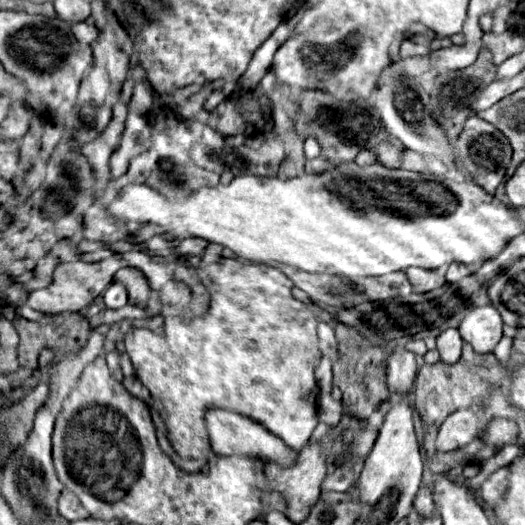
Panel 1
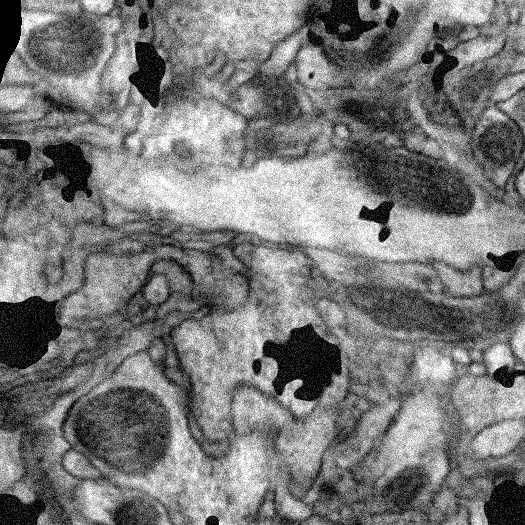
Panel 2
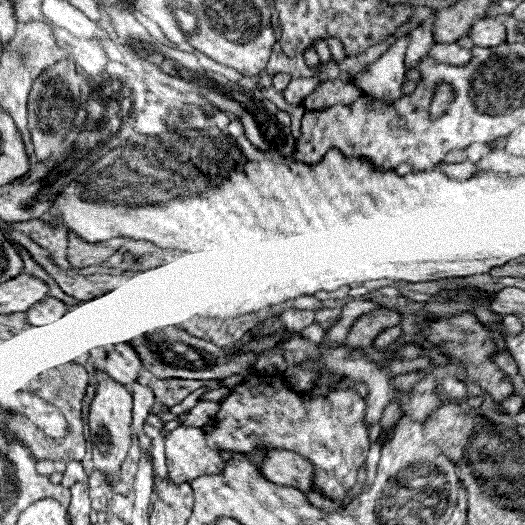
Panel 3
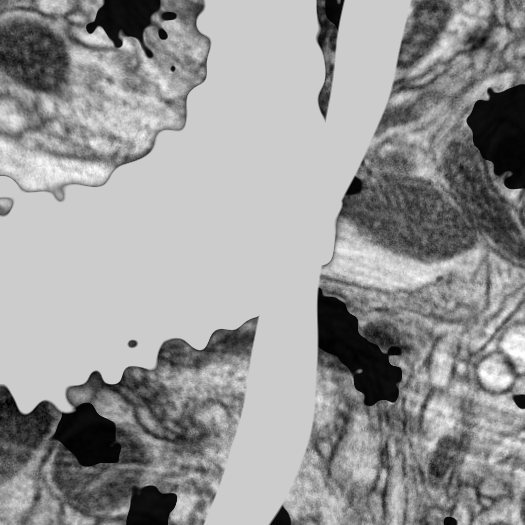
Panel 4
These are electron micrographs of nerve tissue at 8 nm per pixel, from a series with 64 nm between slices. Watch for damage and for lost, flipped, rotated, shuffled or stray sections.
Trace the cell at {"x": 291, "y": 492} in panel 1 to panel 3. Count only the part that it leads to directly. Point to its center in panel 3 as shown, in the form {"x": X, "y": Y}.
{"x": 186, "y": 456}

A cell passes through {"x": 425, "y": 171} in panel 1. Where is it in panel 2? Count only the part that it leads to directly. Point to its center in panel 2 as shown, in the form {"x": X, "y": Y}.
{"x": 420, "y": 143}

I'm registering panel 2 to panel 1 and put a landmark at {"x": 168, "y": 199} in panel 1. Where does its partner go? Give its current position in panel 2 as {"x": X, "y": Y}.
{"x": 187, "y": 189}

